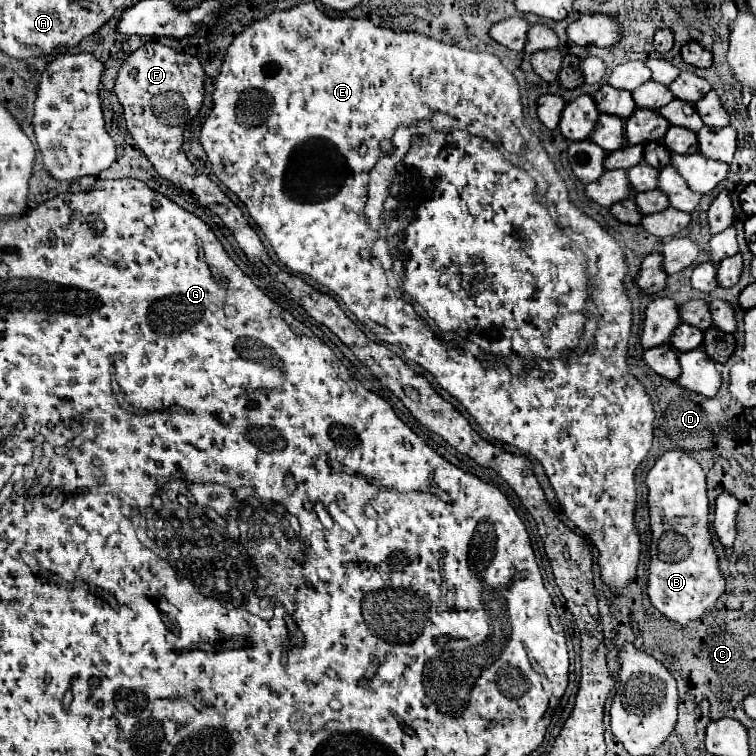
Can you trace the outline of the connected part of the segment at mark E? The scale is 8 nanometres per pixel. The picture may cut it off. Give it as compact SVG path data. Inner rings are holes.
M313 2L299 4L299 6L293 6L293 8L289 8L289 10L277 10L277 12L269 14L269 16L265 16L265 18L261 18L261 20L255 20L251 26L247 26L241 34L235 36L235 40L231 42L231 46L229 46L227 52L225 52L225 60L223 60L221 72L219 72L219 76L217 76L217 80L215 80L215 90L213 90L213 110L211 110L211 114L209 114L209 116L205 118L205 122L203 122L203 130L201 130L199 140L201 140L201 144L203 144L203 148L205 148L207 156L209 156L209 162L211 162L211 166L213 166L215 176L217 176L217 178L219 178L219 180L221 180L221 182L223 182L223 184L225 184L225 186L227 186L227 188L229 188L229 190L231 190L231 192L247 206L251 218L257 222L257 226L261 228L261 232L265 234L265 238L271 242L271 246L273 246L277 258L279 258L293 274L307 276L307 278L311 278L313 282L317 282L319 286L325 286L327 292L339 296L339 298L343 300L343 304L347 306L347 310L349 310L359 322L371 320L373 324L381 326L381 330L385 330L385 332L381 332L381 342L401 346L405 358L407 358L409 362L415 362L417 366L421 366L427 374L431 374L431 376L435 378L435 382L439 384L439 388L443 388L443 390L449 392L453 398L457 398L459 404L475 418L475 422L477 422L477 424L479 424L493 440L499 440L499 442L503 442L503 444L515 446L515 448L519 448L519 452L523 452L523 454L527 454L527 456L533 456L535 460L539 460L539 462L543 464L545 474L547 474L547 478L549 478L549 482L551 482L551 486L553 486L553 490L555 490L555 494L557 494L557 500L559 500L559 504L561 504L565 516L567 516L567 518L569 518L569 520L585 534L585 538L589 540L589 544L593 544L595 550L599 552L599 562L597 562L597 564L599 564L601 580L613 590L613 594L621 596L623 590L629 586L629 582L635 578L635 574L637 574L637 564L639 564L639 546L641 546L641 542L639 542L639 532L637 532L637 528L635 528L635 506L637 506L637 504L635 504L635 470L637 470L637 466L645 460L645 456L647 456L647 452L649 452L649 448L651 448L651 442L653 442L653 420L655 420L655 410L653 410L651 398L647 396L645 386L643 386L643 384L629 372L629 368L627 368L627 346L629 346L629 336L631 336L631 298L629 298L627 292L625 292L625 276L629 274L629 268L627 268L627 262L625 262L625 254L623 254L621 246L615 242L615 238L613 238L613 236L611 236L597 220L593 220L591 216L587 216L585 212L581 212L581 210L569 200L569 190L567 190L565 180L559 176L559 172L557 172L553 160L547 156L547 152L545 152L545 148L541 146L537 134L533 132L529 120L525 118L525 104L521 102L521 90L519 90L517 78L503 66L503 62L501 62L495 54L489 54L489 52L471 52L471 50L463 50L463 48L457 48L457 46L449 46L449 44L445 44L445 42L439 42L439 40L429 38L429 36L419 34L419 32L393 32L393 30L387 30L387 28L373 26L373 24L371 24L369 20L365 20L365 18L329 18L329 16L325 16ZM436 111L447 112L449 116L453 116L453 118L457 118L457 120L465 120L465 124L471 124L473 120L485 122L485 124L491 126L491 130L493 130L492 141L483 138L483 136L469 134L469 130L453 130L453 132L435 132L435 130L433 130L433 132L429 132L429 134L417 134L417 136L413 136L411 148L409 148L407 156L397 164L397 178L393 178L393 182L399 180L399 188L389 188L389 198L387 198L387 202L385 202L385 206L383 206L383 212L381 212L381 216L383 216L383 220L385 220L385 224L387 224L387 228L389 228L387 240L389 240L389 244L391 244L393 248L397 248L397 252L393 252L393 254L397 254L397 256L401 258L401 286L403 286L405 296L407 296L411 302L415 302L415 304L419 304L419 306L423 308L423 312L435 322L439 334L449 334L449 332L453 332L453 334L459 336L459 338L467 338L469 342L477 344L477 348L479 348L481 354L493 356L493 358L503 360L503 362L507 362L507 364L509 364L509 362L521 362L523 366L533 366L523 368L518 375L515 376L511 376L511 372L509 372L507 366L497 366L497 368L485 370L483 364L481 364L477 358L473 358L469 352L457 352L457 350L447 350L447 348L443 348L443 340L441 340L441 338L435 338L435 336L429 332L429 326L415 314L413 304L409 304L409 300L401 300L401 290L399 290L399 288L391 288L391 286L387 284L387 278L385 278L383 268L379 266L379 260L377 260L377 258L369 258L369 260L363 260L363 258L361 258L361 250L365 248L365 240L361 240L361 222L357 222L357 218L349 218L349 216L359 216L359 214L363 212L363 204L365 204L365 200L367 200L367 190L365 190L365 188L367 188L367 172L369 172L369 170L375 166L375 162L381 158L379 142L381 142L383 138L391 138L391 134L395 132L395 128L397 128L399 124L415 126L415 122L419 122L419 120L423 120L423 118L429 118L429 116ZM363 144L367 146L365 156L359 154L359 148L361 148ZM587 304L588 306L590 304L595 305L596 308L599 308L599 314L601 314L601 322L599 322L599 328L597 328L597 332L595 332L595 346L593 346L593 350L589 350L587 354L571 356L571 354L577 352L579 346L581 346L583 326L585 326L585 322L587 322L587 318L589 318L589 316L587 316Z

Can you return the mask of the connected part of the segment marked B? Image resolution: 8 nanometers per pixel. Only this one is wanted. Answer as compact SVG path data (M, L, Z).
M681 450L665 452L649 470L649 518L651 518L651 566L649 566L649 600L669 620L687 626L701 620L707 610L725 594L727 582L719 570L709 530L709 500L705 472L699 462Z

